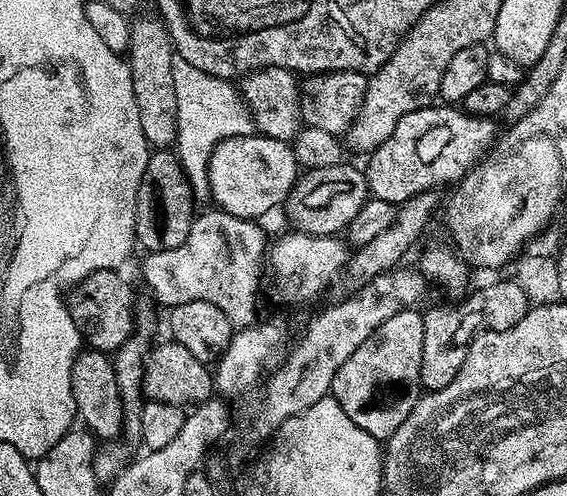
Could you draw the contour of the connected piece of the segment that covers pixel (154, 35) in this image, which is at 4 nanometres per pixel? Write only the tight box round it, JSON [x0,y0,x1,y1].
[129,19,178,149]

